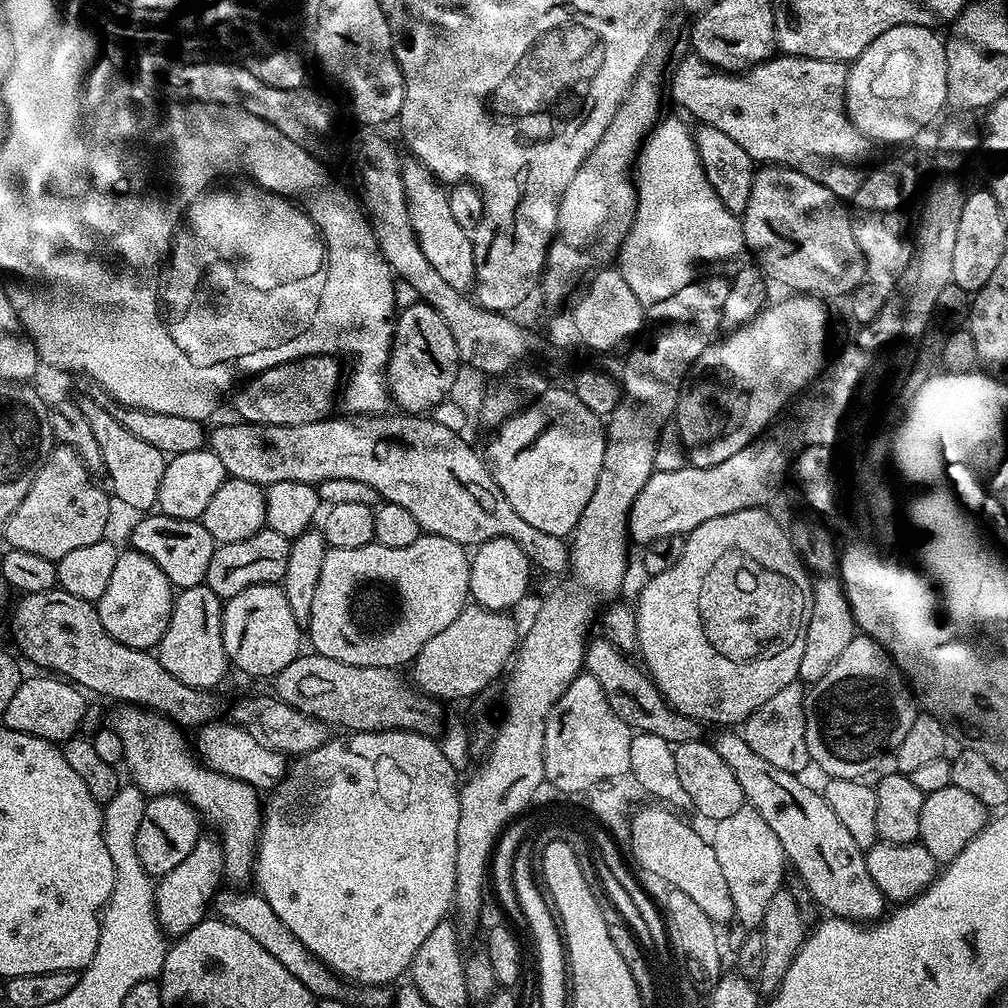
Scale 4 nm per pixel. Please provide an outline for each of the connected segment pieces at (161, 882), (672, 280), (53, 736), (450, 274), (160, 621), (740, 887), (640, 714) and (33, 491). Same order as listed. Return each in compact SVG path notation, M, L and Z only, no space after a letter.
M201 838L190 855L183 862L178 862L170 874L159 877L155 885L156 917L165 937L184 936L194 930L194 926L198 926L209 915L216 894L221 891L220 880L225 879L224 848L219 839L211 839Z
M664 118L652 129L642 145L642 151L639 153L638 175L635 177L634 183L636 185L636 217L632 223L632 228L624 239L624 244L620 247L618 267L622 278L626 278L626 283L630 285L630 290L634 290L638 302L642 302L646 306L655 306L658 302L670 298L670 294L678 294L678 290L682 290L682 286L686 286L697 279L699 272L696 271L699 268L704 268L707 264L728 264L731 260L738 259L740 255L745 255L744 225L741 217L736 216L730 210L726 210L726 206L722 206L722 198L718 198L718 194L714 194L714 186L710 186L706 170L700 161L700 155L696 149L696 137L693 129L691 127L688 129L682 121Z
M36 674L21 679L13 700L2 713L2 723L10 730L25 732L43 740L63 742L73 739L86 720L85 693L75 684L52 674Z
M409 159L400 169L402 182L406 186L406 198L410 210L410 224L414 226L414 234L418 244L422 246L422 254L434 266L434 271L454 290L467 293L476 282L476 263L474 262L474 246L469 229L458 226L458 221L450 210L449 189L433 176L426 166L416 160Z
M124 550L118 558L118 566L114 566L114 575L106 586L106 594L102 594L96 609L102 618L102 626L106 626L118 642L131 648L152 650L159 645L162 634L166 634L173 599L172 584L153 560L141 552Z
M747 804L729 817L717 821L713 828L710 843L729 887L731 901L734 902L735 919L740 920L745 929L755 929L765 917L770 899L783 887L786 859L781 844L762 816Z
M607 638L599 639L593 639L588 645L584 653L583 671L593 676L598 686L602 686L602 694L606 694L610 710L614 710L622 722L626 722L637 733L657 735L671 746L701 739L701 725L697 721L682 714L677 708L670 707L656 691L651 679L639 667L636 669L625 653L615 648Z
M53 447L47 462L38 470L30 490L26 490L26 498L22 498L18 510L14 510L6 530L2 533L3 539L8 539L7 547L57 561L66 558L66 554L70 554L82 546L94 546L94 542L105 539L107 532L104 531L108 528L108 500L110 501L110 496L105 489L104 493L96 485L96 480L91 475L95 476L72 448Z

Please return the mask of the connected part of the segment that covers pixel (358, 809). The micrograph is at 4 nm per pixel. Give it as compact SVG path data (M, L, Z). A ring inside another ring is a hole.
M353 732L345 735L345 740L336 740L330 738L327 743L314 750L308 752L304 756L299 757L289 767L288 775L284 777L284 781L278 787L271 789L269 798L262 808L262 819L260 822L260 838L256 842L256 862L254 865L254 884L257 884L259 895L264 897L264 901L270 906L270 910L274 910L274 914L278 914L278 918L286 924L286 930L290 930L290 934L294 934L294 938L298 938L298 942L302 942L302 946L306 946L306 950L310 950L316 957L325 964L327 968L332 969L337 976L347 978L352 976L352 980L356 986L388 986L391 980L396 980L401 975L407 973L409 966L412 965L414 954L418 954L418 946L422 946L422 941L426 939L430 930L434 930L434 926L445 923L444 916L453 911L454 901L456 898L456 851L458 850L458 814L460 813L460 789L458 787L457 769L450 766L450 762L446 758L443 747L433 737L423 736L420 732Z

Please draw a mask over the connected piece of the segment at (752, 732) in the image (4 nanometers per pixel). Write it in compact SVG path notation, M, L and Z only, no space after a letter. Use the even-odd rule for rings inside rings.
M793 682L782 686L774 698L770 698L754 714L742 724L742 735L747 746L754 754L765 762L770 762L774 769L802 773L804 767L809 767L810 761L806 750L806 714L804 713L804 698L806 692L799 683Z

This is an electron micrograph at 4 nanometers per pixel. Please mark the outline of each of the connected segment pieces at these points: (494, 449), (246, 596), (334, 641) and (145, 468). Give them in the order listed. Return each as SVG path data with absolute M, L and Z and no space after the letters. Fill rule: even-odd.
M549 386L531 404L491 433L492 441L486 451L488 471L506 502L510 502L530 526L542 530L542 534L571 537L578 518L582 518L582 510L586 510L586 502L590 502L590 494L594 494L594 486L598 486L598 474L602 474L602 458L606 454L605 431L601 417L596 416L594 410L586 410L571 387Z
M280 584L250 586L224 604L222 642L226 646L231 667L241 668L248 676L274 678L296 656L301 655L302 631L290 612L290 605Z
M422 534L410 546L394 550L390 546L370 543L358 546L358 550L329 548L322 558L322 574L318 574L318 590L314 590L314 602L306 636L312 639L311 651L317 656L338 658L338 662L350 662L350 666L378 666L397 670L411 665L416 656L469 603L470 586L469 553L465 545L450 542L450 538Z
M81 399L79 406L82 414L86 414L86 422L90 426L90 434L94 434L94 442L98 442L103 471L108 471L108 476L112 479L111 495L115 499L117 496L126 507L140 512L136 514L151 513L156 508L158 485L162 482L166 457L154 450L154 446L134 438L134 434L130 434L126 426L119 424L110 415L103 403L100 405L92 400Z

